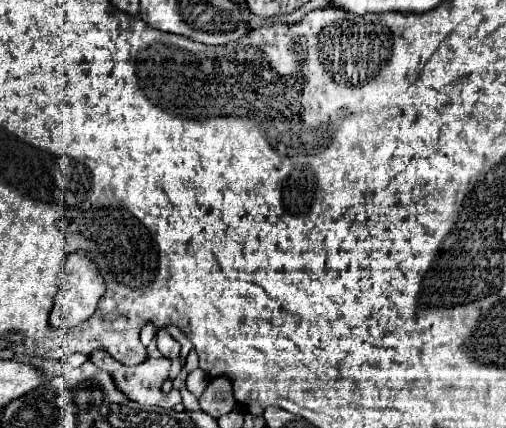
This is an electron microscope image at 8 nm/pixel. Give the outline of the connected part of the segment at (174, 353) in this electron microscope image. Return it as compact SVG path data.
M164 329L158 331L156 335L156 343L158 343L158 349L160 353L166 357L166 359L174 359L180 355L180 343L176 339L172 339Z

